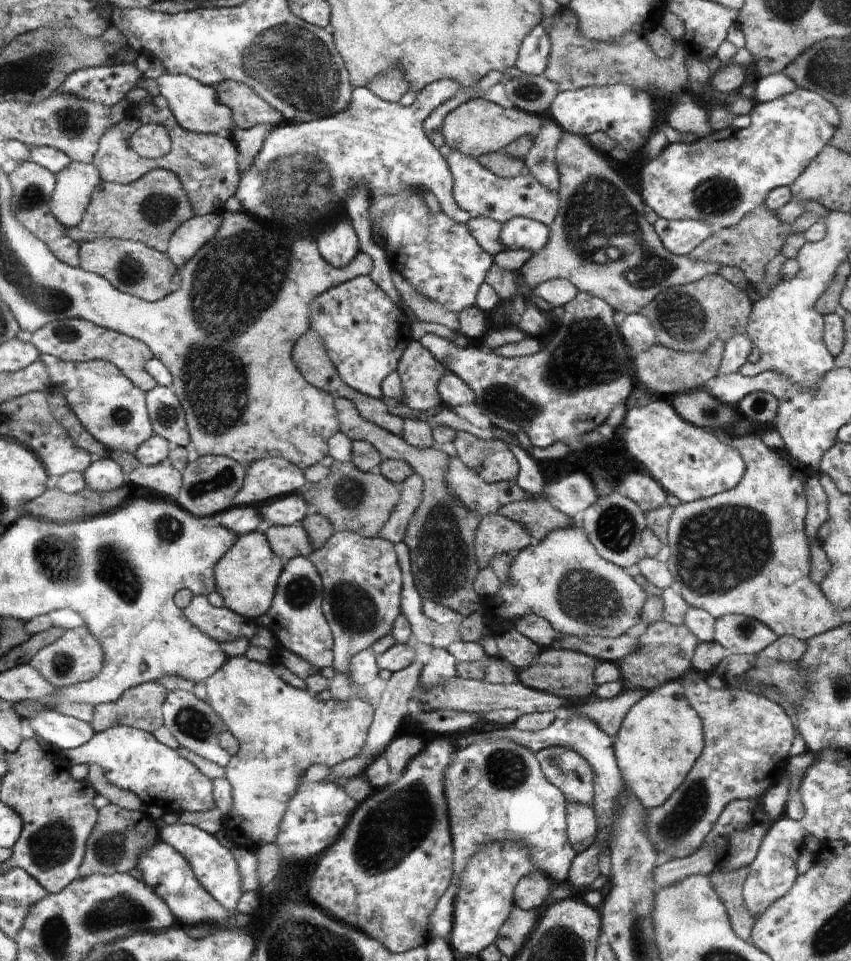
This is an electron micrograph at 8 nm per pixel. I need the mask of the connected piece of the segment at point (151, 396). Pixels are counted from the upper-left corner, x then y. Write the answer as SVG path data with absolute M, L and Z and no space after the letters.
M160 384L146 392L147 410L154 425L154 435L172 442L174 446L186 446L190 441L187 415L182 401L171 387Z

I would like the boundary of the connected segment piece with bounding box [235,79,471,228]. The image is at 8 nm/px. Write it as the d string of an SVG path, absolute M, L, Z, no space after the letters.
M440 79L420 89L414 102L406 107L377 97L368 87L354 87L350 106L335 116L306 122L284 120L268 134L255 161L244 171L235 196L242 204L243 211L258 219L277 221L286 226L316 228L322 218L332 212L335 217L343 210L345 198L357 185L368 189L369 196L374 196L376 200L381 195L395 195L416 186L430 190L440 203L442 212L451 220L466 224L471 216L453 198L454 178L450 166L423 129L423 122L430 113L451 99L464 85L454 79Z

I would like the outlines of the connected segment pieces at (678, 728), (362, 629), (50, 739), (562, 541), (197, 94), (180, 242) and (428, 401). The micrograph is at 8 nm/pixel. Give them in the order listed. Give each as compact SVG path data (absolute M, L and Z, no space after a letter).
M681 680L668 681L647 691L627 712L613 743L626 788L648 810L663 805L671 797L704 748L702 721L683 692Z
M341 531L334 533L325 543L322 548L314 550L310 553L310 556L307 556L310 559L310 562L314 564L316 570L319 572L323 582L323 603L321 604L321 609L323 610L325 619L329 624L330 630L333 634L333 668L338 673L344 673L347 676L347 681L351 682L351 687L354 684L349 678L349 669L351 664L351 658L358 654L364 649L368 649L369 646L376 642L379 638L382 638L385 634L388 634L393 629L393 622L396 620L396 617L401 613L401 600L402 600L402 587L403 587L403 578L401 573L401 568L398 562L398 557L395 553L395 545L393 542L386 540L380 536L378 537L365 537L354 531Z
M55 708L22 720L28 720L37 736L58 749L80 748L98 734L93 723L65 715Z
M581 522L551 530L539 543L520 549L511 564L509 582L501 584L496 602L504 603L504 615L513 620L523 614L537 614L547 620L559 635L616 638L641 622L644 592L622 567L603 559L592 546Z
M165 73L155 79L168 106L174 112L179 125L195 133L224 133L229 135L234 126L233 114L230 108L218 98L215 87L200 84L197 80L186 75L171 75Z
M221 213L209 215L196 215L190 221L183 222L175 230L167 246L166 254L176 266L181 268L207 244L223 225Z
M412 340L400 356L396 372L403 384L402 402L412 410L436 410L443 404L439 380L447 368L420 341Z

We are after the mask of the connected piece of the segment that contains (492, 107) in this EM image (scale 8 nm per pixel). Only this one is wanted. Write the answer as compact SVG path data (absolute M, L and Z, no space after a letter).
M478 97L468 99L460 103L454 110L451 110L444 117L441 131L445 143L451 149L457 149L465 155L478 159L488 153L496 153L506 149L506 146L518 137L530 135L535 138L544 123L545 118L542 115L530 114L516 107L507 109Z

